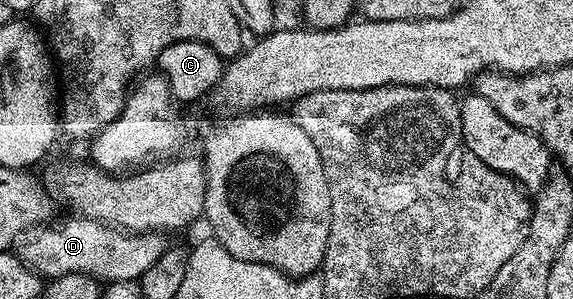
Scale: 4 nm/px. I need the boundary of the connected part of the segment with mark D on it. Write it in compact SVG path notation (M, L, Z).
M79 215L69 216L69 221L60 221L57 225L45 223L29 232L27 236L19 242L18 256L29 269L40 274L44 279L55 279L58 277L70 277L79 275L82 277L95 277L101 283L111 283L113 281L126 281L129 283L139 282L140 277L170 247L163 232L159 233L130 233L123 229L117 229L110 225L104 225L101 221L91 221L89 217Z

